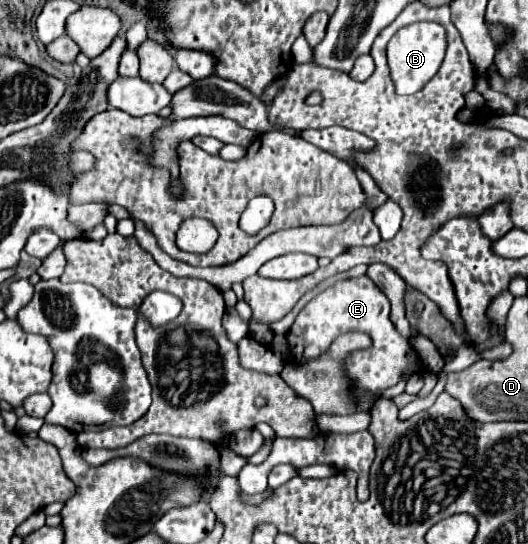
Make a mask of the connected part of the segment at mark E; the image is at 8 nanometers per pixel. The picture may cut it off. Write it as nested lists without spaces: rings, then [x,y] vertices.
[[[355,278],[355,280],[343,280],[335,286],[321,292],[317,298],[313,298],[297,316],[295,324],[287,332],[287,340],[291,346],[291,360],[297,364],[303,364],[311,358],[317,358],[323,354],[331,342],[347,332],[365,332],[371,336],[373,346],[361,352],[353,352],[345,364],[347,374],[355,382],[355,392],[381,392],[383,388],[393,386],[403,370],[407,368],[407,352],[411,350],[411,344],[407,338],[403,338],[393,322],[389,320],[389,300],[385,294],[367,278]]]

